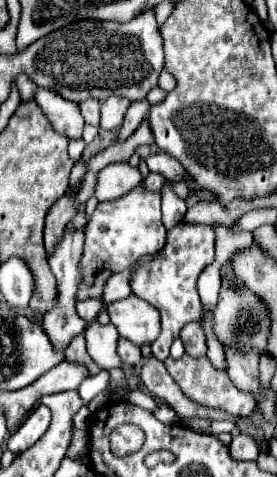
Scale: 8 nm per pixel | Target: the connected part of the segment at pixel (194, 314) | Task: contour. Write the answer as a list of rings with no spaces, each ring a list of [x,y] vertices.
[[[177,225],[169,229],[167,245],[163,247],[163,251],[151,263],[135,267],[131,275],[133,293],[151,303],[161,313],[161,335],[151,345],[151,351],[159,361],[169,357],[169,347],[179,337],[179,331],[185,323],[201,323],[205,317],[205,307],[199,299],[195,283],[199,273],[215,261],[213,241],[215,233],[211,225]]]

